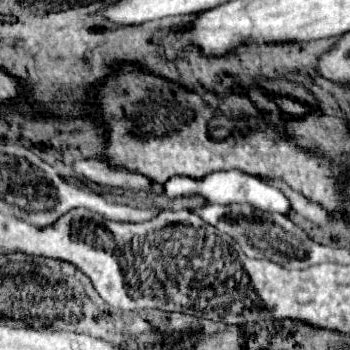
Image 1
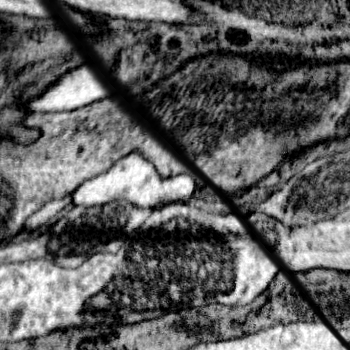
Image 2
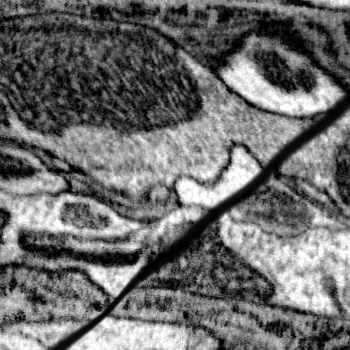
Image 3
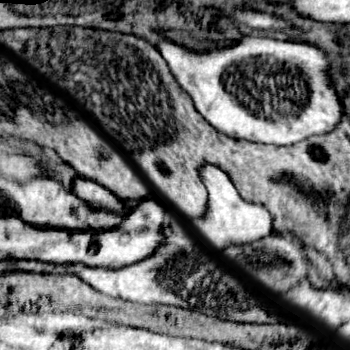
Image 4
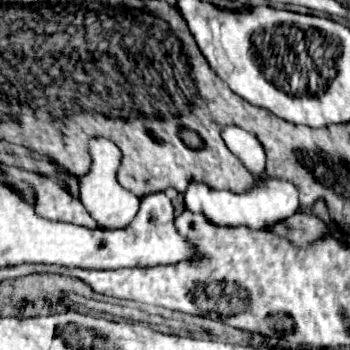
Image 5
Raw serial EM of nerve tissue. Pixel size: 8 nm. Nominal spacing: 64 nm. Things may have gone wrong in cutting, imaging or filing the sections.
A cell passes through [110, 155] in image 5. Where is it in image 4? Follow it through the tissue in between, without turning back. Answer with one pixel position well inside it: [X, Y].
[97, 196]

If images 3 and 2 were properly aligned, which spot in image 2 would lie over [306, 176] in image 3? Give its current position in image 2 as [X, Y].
[44, 204]

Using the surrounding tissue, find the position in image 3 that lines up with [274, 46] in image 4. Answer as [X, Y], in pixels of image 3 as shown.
[287, 22]

